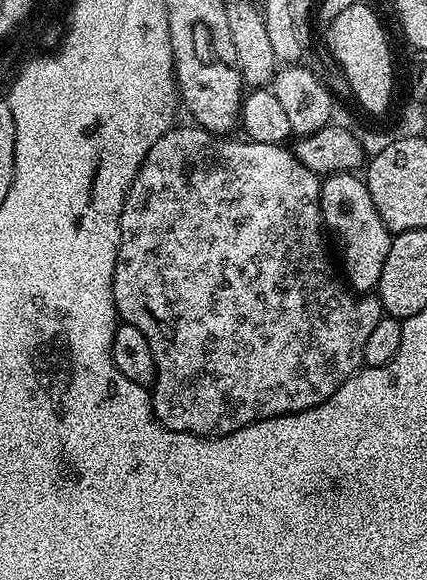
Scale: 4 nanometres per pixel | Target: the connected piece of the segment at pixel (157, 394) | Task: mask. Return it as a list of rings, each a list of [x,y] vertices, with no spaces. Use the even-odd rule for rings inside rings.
[[[189,125],[182,129],[171,128],[157,140],[125,194],[113,276],[113,298],[118,318],[126,325],[139,327],[151,347],[151,355],[155,355],[157,380],[151,386],[151,396],[153,413],[158,421],[176,433],[222,437],[256,421],[298,413],[331,399],[341,384],[362,368],[363,347],[375,323],[379,323],[383,316],[383,310],[376,295],[365,295],[359,299],[358,294],[339,276],[334,258],[333,261],[329,258],[329,249],[325,246],[327,233],[321,219],[322,178],[303,167],[292,148],[284,144],[255,143],[248,139],[232,141],[232,136],[209,133],[206,129]]]

